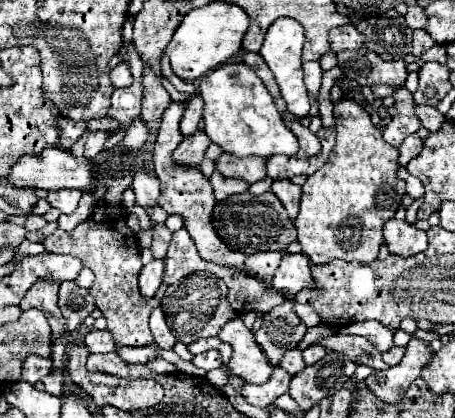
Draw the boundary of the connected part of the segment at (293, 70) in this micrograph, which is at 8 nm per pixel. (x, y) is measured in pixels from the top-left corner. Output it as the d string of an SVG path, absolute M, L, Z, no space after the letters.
M278 18L268 28L268 32L264 36L264 44L260 48L260 56L264 58L264 62L272 70L272 74L274 74L274 78L278 82L280 94L286 100L288 112L298 116L298 118L306 116L308 110L310 110L308 92L306 92L306 86L304 86L304 80L302 80L302 58L300 58L302 44L304 44L304 30L302 30L302 26L298 26L298 22L294 22L292 18Z

